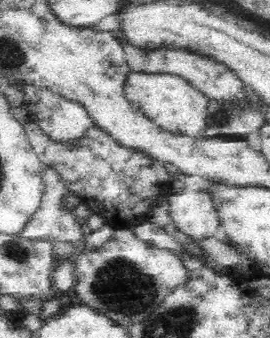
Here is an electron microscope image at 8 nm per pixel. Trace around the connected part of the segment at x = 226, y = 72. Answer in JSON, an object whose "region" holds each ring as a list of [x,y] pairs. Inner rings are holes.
{"region":[[[139,46],[145,56],[145,62],[141,64],[141,72],[149,74],[165,73],[176,74],[192,83],[197,90],[212,100],[231,100],[235,101],[246,94],[246,87],[242,80],[219,58],[213,58],[211,54],[201,54],[199,50],[193,50],[191,46],[163,46],[151,48],[151,46]]]}

